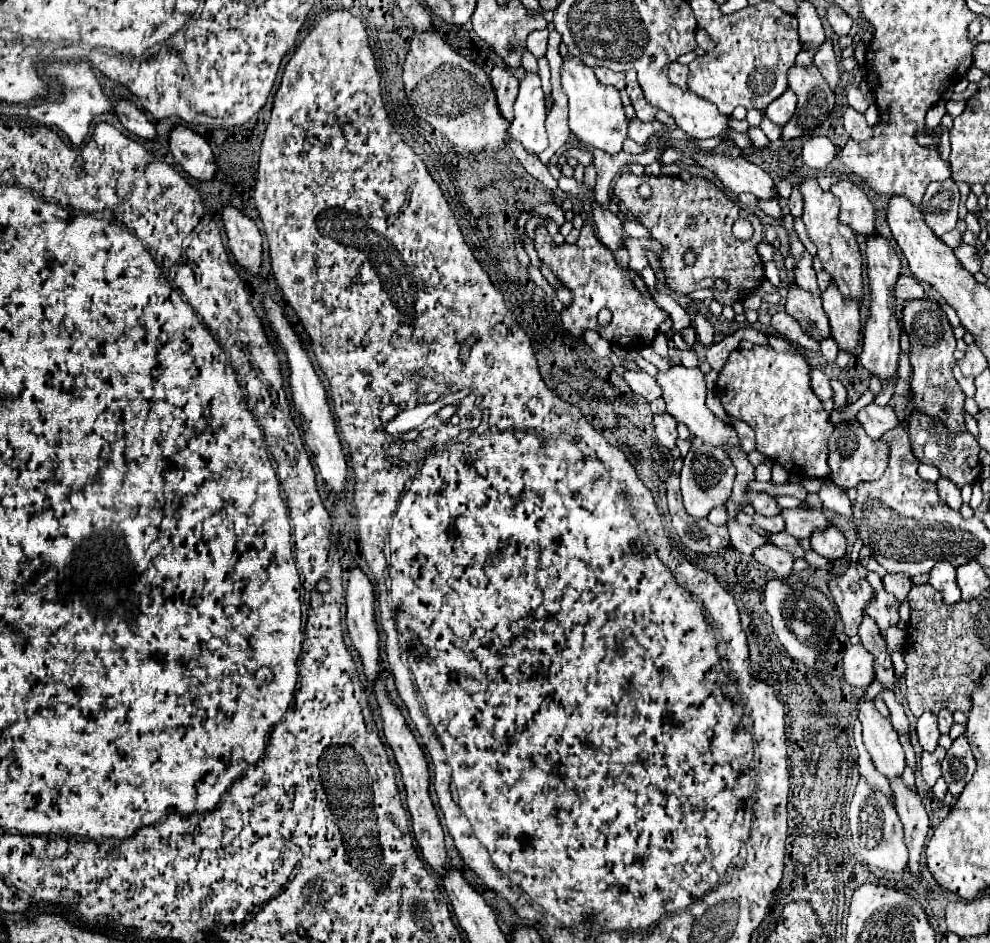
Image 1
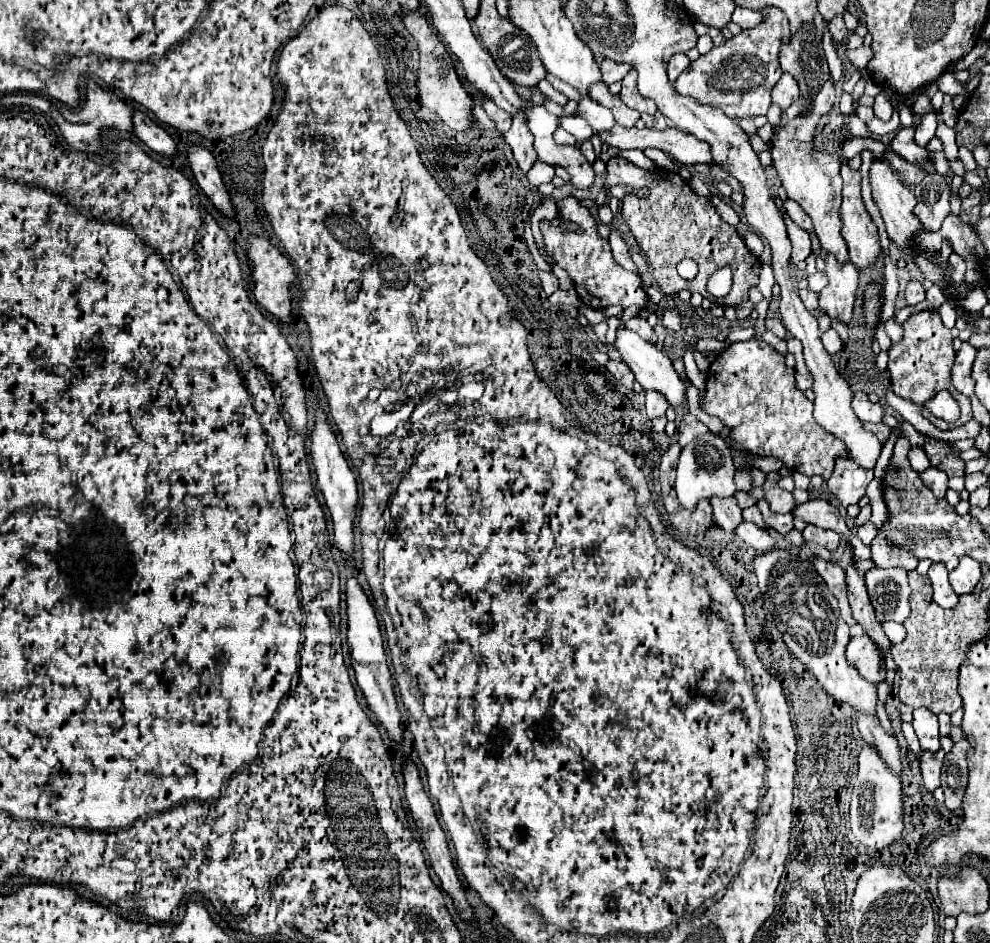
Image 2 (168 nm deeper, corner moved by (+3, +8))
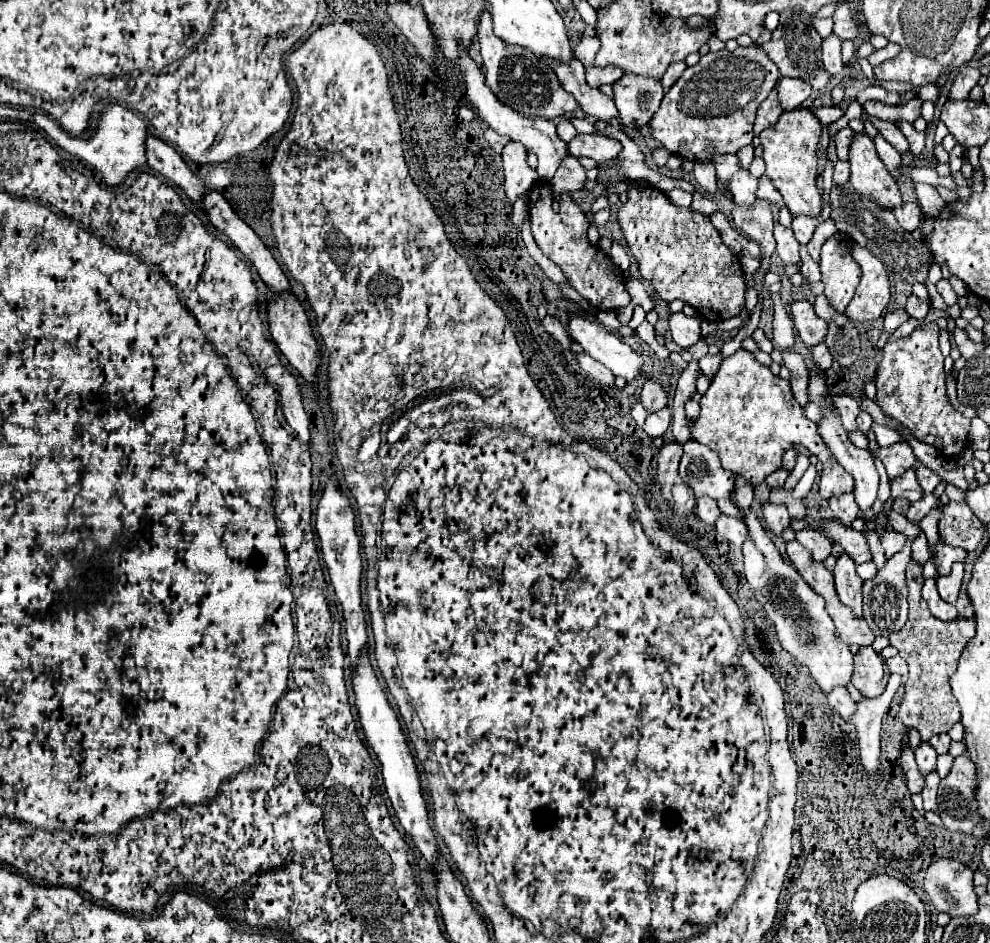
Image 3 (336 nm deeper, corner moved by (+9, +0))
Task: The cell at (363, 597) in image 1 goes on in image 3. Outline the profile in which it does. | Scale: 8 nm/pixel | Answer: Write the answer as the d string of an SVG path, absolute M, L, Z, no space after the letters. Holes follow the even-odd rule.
M368 647L360 649L356 667L352 669L352 687L356 693L356 709L358 709L358 719L362 723L364 735L368 745L372 747L372 751L376 753L378 761L382 763L382 775L384 775L384 785L388 791L388 797L392 801L392 807L400 819L400 825L404 827L404 831L412 837L412 841L416 843L416 847L420 849L420 853L426 857L426 861L432 865L438 857L438 845L436 845L436 835L432 833L430 825L428 825L428 811L426 811L426 803L422 797L422 787L420 787L420 779L418 779L418 769L414 763L414 757L410 753L410 747L406 743L406 737L400 729L398 717L394 713L394 709L388 703L386 691L382 689L378 675L370 663L368 657Z

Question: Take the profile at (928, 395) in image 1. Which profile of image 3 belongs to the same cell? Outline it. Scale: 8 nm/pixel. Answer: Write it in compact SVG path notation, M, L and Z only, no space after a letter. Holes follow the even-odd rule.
M926 323L904 339L888 343L876 371L878 405L892 419L900 421L924 443L934 445L944 457L958 455L966 445L970 419L956 411L946 395L944 355L938 345L940 327Z

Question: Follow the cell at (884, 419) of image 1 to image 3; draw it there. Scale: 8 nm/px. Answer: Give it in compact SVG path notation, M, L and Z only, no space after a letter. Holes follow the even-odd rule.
M834 395L832 401L840 409L840 419L842 419L844 429L846 431L858 431L856 417L860 413L860 403L850 395Z

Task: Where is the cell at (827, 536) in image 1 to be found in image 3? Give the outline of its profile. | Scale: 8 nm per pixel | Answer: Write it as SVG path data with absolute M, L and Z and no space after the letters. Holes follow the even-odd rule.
M812 529L798 531L796 533L796 541L800 545L804 545L812 553L814 561L824 561L830 555L830 551L832 551L830 539L826 539L824 535L820 535L818 531L812 531Z

